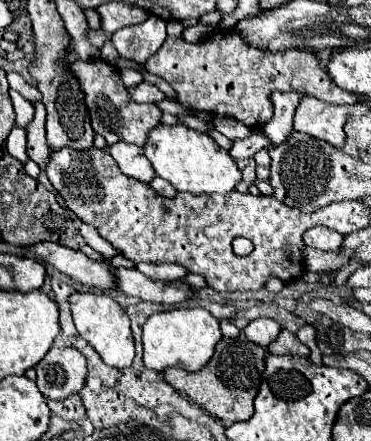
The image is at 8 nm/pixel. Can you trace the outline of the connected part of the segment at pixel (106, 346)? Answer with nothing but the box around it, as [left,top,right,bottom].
[69,293,135,369]

